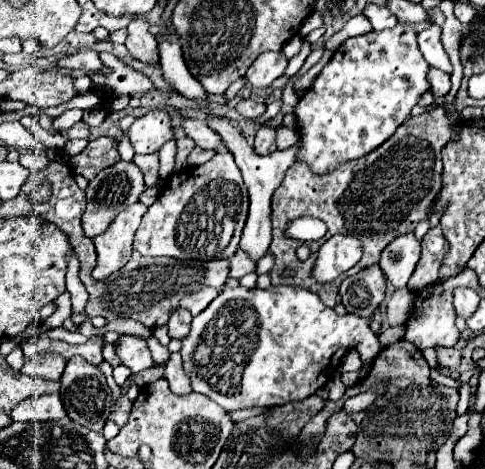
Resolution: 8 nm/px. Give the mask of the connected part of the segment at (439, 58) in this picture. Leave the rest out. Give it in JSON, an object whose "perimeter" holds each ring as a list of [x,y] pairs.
{"perimeter":[[[431,23],[417,37],[419,51],[421,51],[421,55],[425,57],[425,61],[431,67],[437,67],[437,69],[441,69],[441,71],[445,71],[445,73],[451,75],[453,73],[453,67],[451,67],[449,57],[447,57],[447,53],[445,53],[445,49],[443,49],[443,45],[441,45],[439,39],[441,39],[441,27],[435,25],[435,23]]]}

